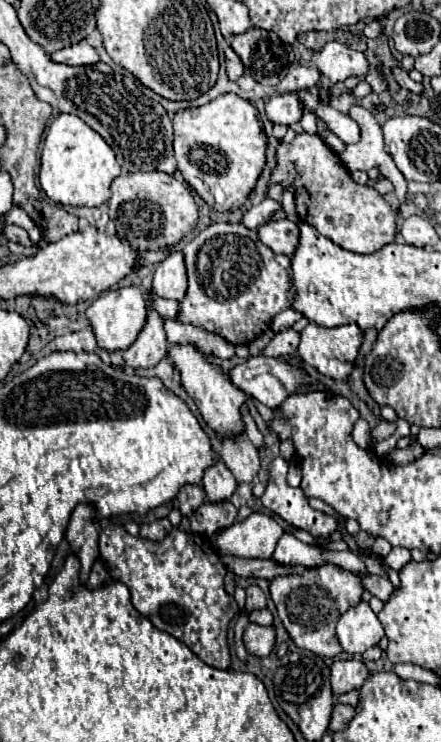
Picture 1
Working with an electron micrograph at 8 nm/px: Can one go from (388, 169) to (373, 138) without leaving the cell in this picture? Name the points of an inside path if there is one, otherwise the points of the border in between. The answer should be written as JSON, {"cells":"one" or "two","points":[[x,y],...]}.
{"cells":"one","points":[[378,155]]}

